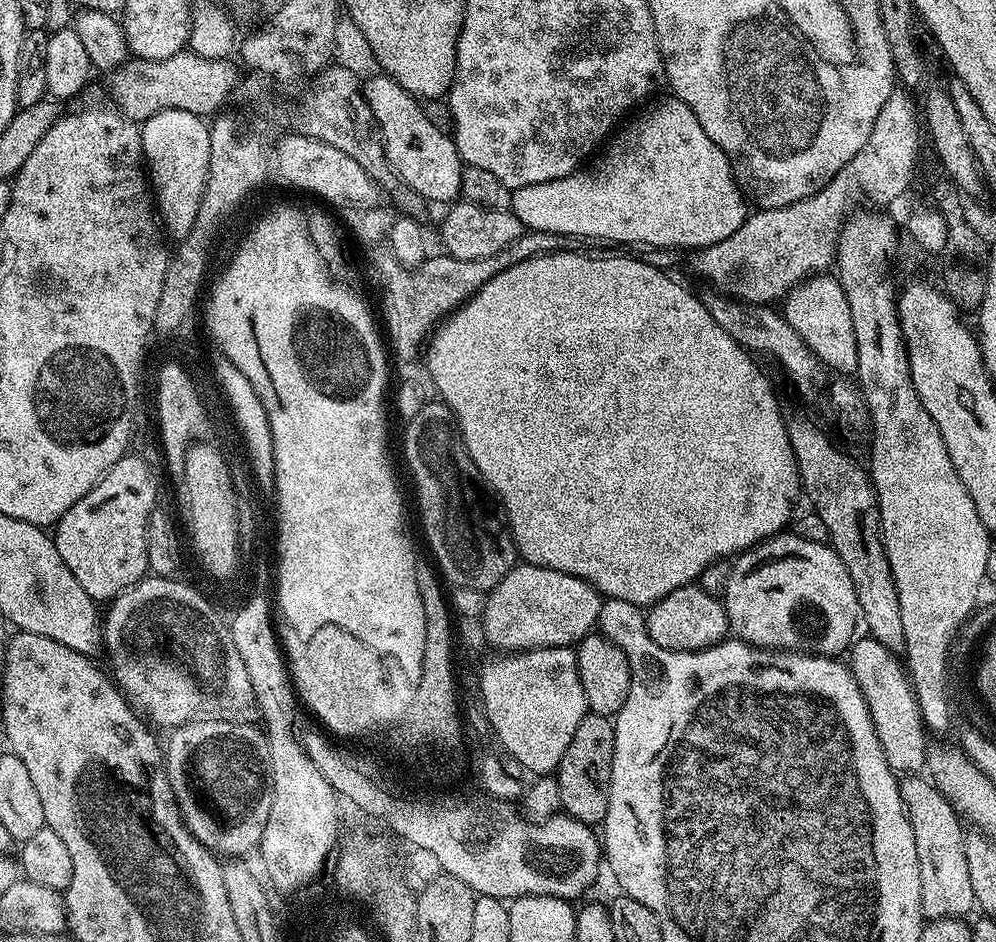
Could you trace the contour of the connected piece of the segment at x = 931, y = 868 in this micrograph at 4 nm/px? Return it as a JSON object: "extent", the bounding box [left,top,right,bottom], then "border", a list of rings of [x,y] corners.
{"extent":[899,774,976,920],"border":[[[908,774],[899,783],[900,797],[914,830],[914,850],[918,850],[920,893],[925,917],[928,920],[967,917],[967,912],[976,908],[976,899],[966,867],[965,825],[931,779],[920,774]]]}

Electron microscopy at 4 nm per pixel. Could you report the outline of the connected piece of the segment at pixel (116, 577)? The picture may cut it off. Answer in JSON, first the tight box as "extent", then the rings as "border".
{"extent":[54,454,158,602],"border":[[[125,454],[90,491],[83,496],[66,514],[54,525],[54,539],[58,554],[70,568],[79,585],[86,590],[90,598],[97,602],[108,602],[125,592],[132,585],[143,580],[148,567],[148,517],[157,511],[156,495],[158,489],[149,479],[148,468],[141,463],[137,454]]]}

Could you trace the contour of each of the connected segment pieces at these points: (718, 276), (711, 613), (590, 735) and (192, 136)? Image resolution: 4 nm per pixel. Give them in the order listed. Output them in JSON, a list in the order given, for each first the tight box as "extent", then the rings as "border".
[{"extent":[696,86,922,305],"border":[[[897,86],[893,88],[890,98],[882,106],[878,118],[874,118],[874,126],[870,130],[870,138],[854,158],[833,178],[825,188],[815,192],[810,198],[794,202],[785,208],[766,208],[756,210],[749,215],[730,238],[712,244],[710,247],[697,251],[696,268],[704,272],[713,289],[727,294],[746,304],[771,305],[771,300],[779,301],[801,280],[809,274],[819,273],[833,263],[836,254],[836,241],[840,239],[842,221],[845,219],[844,207],[848,204],[852,192],[861,188],[870,199],[880,204],[888,204],[896,200],[912,184],[912,174],[916,170],[916,155],[920,152],[920,136],[922,140],[922,120],[918,115],[918,104],[912,101],[913,93]]]},{"extent":[646,582,730,652],"border":[[[696,582],[666,594],[666,598],[662,598],[658,603],[651,605],[647,609],[646,619],[650,638],[654,638],[654,642],[658,642],[658,646],[675,652],[701,652],[703,648],[712,648],[721,643],[730,632],[728,615],[723,603],[717,597],[706,594],[706,590],[702,590],[699,583]]]},{"extent":[554,711,616,826],"border":[[[589,711],[588,715],[578,722],[578,730],[562,754],[562,762],[554,775],[560,791],[560,807],[569,816],[581,820],[589,826],[603,825],[610,802],[610,782],[612,781],[612,763],[616,745],[616,725],[607,716],[599,716]]]},{"extent":[140,110,213,233],"border":[[[162,110],[143,121],[140,128],[140,145],[150,184],[160,194],[160,204],[166,213],[169,228],[181,233],[188,229],[196,211],[196,201],[202,198],[204,183],[208,177],[210,146],[213,133],[203,119],[186,110]]]}]

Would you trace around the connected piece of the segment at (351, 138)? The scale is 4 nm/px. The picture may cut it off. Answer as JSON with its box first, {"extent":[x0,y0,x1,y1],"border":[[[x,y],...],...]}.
{"extent":[298,66,390,182],"border":[[[329,66],[323,79],[316,83],[307,104],[302,107],[298,132],[350,155],[376,182],[390,176],[388,160],[384,156],[384,135],[380,133],[380,126],[364,97],[361,77],[348,69]]]}

